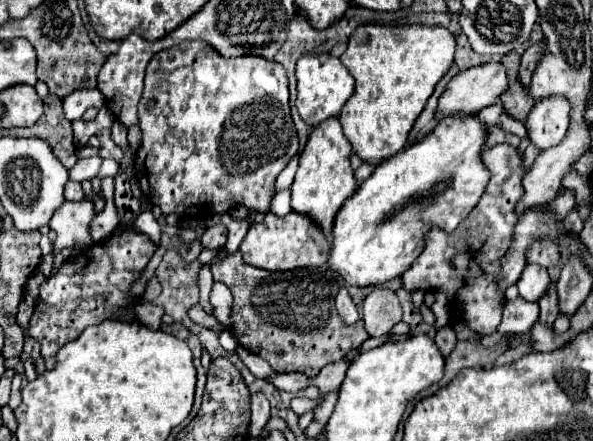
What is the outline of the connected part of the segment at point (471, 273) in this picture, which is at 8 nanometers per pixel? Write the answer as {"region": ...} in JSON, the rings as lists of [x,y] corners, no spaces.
{"region":[[[497,145],[493,149],[483,151],[483,161],[485,161],[487,169],[491,171],[491,181],[489,181],[483,197],[479,199],[475,209],[459,223],[459,227],[451,235],[445,235],[443,231],[433,229],[425,237],[425,241],[427,241],[425,251],[415,259],[415,263],[409,267],[409,271],[403,273],[403,285],[411,293],[415,289],[443,291],[449,297],[453,307],[463,309],[461,321],[465,323],[467,329],[471,329],[479,335],[489,335],[489,333],[495,333],[499,323],[501,323],[501,311],[503,311],[505,297],[497,291],[497,275],[499,275],[499,267],[501,267],[501,257],[505,255],[505,251],[511,245],[511,235],[513,235],[513,229],[515,229],[515,223],[517,223],[515,205],[523,197],[521,181],[523,181],[523,175],[525,175],[525,167],[523,167],[523,157],[511,145]]]}

